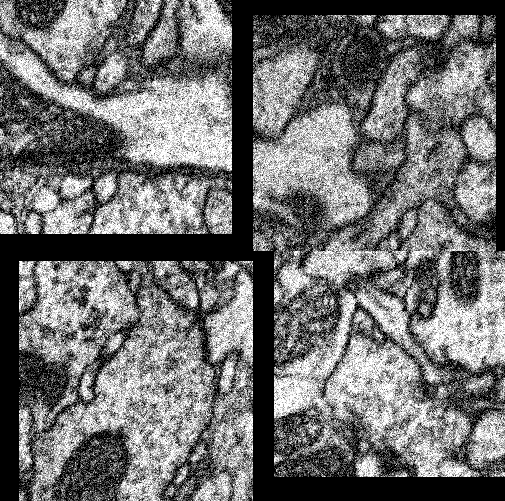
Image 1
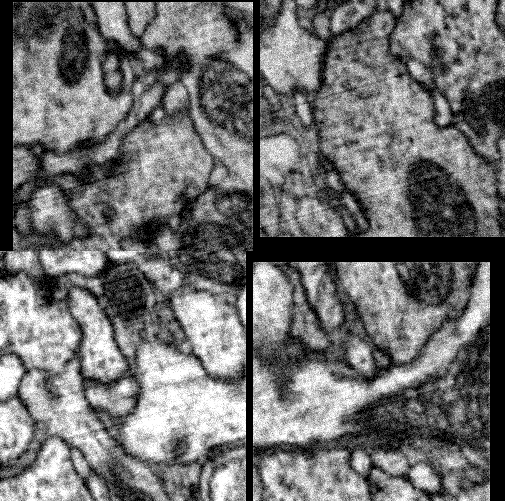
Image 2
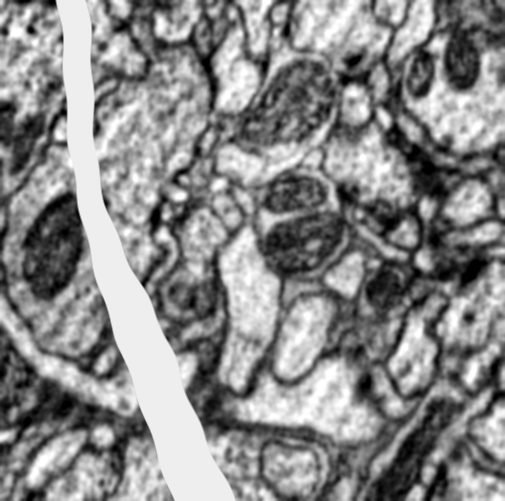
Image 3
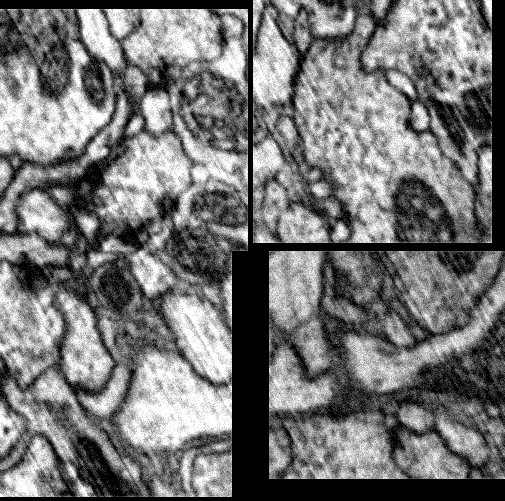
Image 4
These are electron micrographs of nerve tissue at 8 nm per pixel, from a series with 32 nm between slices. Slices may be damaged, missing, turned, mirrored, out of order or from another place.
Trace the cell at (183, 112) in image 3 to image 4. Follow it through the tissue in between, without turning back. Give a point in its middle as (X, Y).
(405, 202)

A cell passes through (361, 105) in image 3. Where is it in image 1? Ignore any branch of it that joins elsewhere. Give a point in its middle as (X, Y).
(362, 322)

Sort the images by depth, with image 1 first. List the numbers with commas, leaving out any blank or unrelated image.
1, 2, 4, 3

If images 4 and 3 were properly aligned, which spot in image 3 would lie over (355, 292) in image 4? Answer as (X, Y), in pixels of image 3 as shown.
(190, 307)

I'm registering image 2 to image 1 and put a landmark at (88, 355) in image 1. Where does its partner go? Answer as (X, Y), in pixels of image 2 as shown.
(441, 81)

